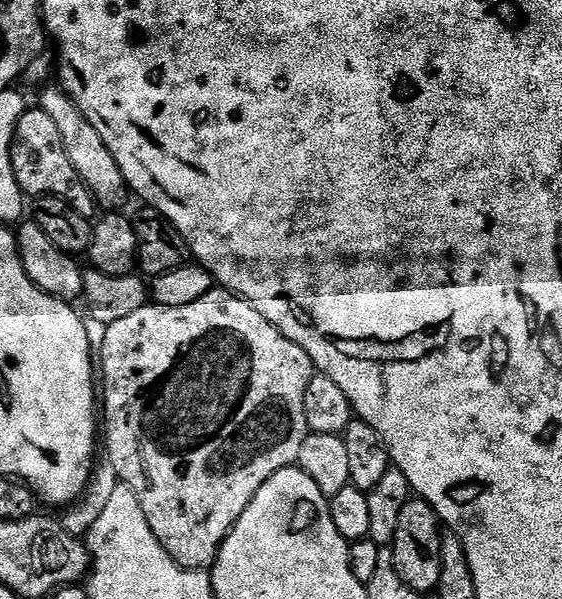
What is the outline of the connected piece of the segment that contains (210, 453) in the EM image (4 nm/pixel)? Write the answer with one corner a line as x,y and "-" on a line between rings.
213,288
202,300
194,300
194,304
182,304
182,308
166,308
149,304
138,308
131,316
108,323
106,341
98,352
98,370
104,373
102,382
102,446
108,449
107,465
114,468
117,479
126,484
138,496
142,504
142,512
146,512
146,520
150,524
150,532
162,544
165,552
177,562
183,570
211,571
212,565
220,551
221,544
232,531
232,526
242,512
254,500
258,488
270,480
278,471
293,465
302,452
302,444
310,433
306,424
306,388
310,384
314,367
310,356
302,352
294,340
282,336
258,308
254,308
245,298
240,298
230,290

